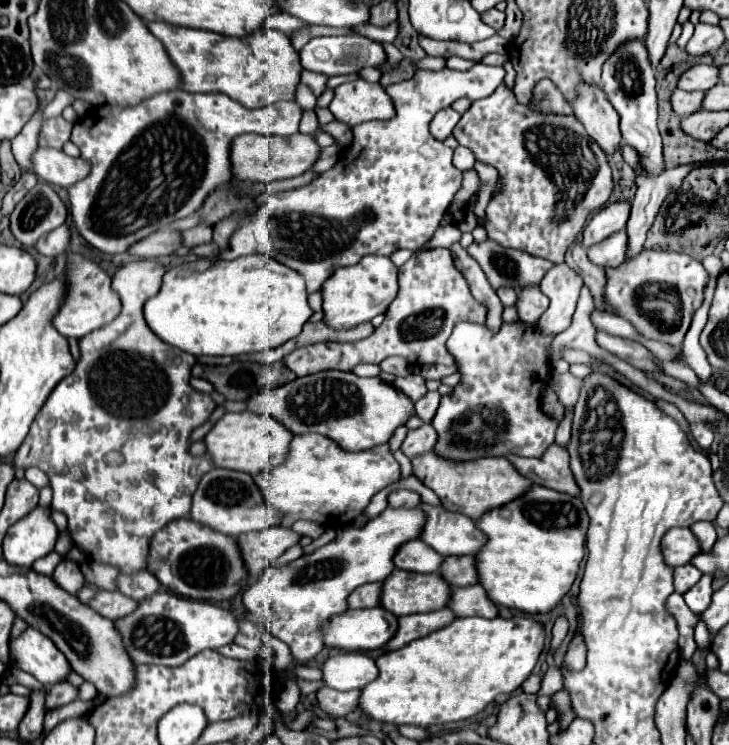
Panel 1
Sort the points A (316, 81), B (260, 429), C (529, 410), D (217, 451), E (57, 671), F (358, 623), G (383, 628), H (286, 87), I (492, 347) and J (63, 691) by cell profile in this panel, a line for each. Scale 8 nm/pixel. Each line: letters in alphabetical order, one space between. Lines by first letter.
A
B D
C I
E
F G
H
J

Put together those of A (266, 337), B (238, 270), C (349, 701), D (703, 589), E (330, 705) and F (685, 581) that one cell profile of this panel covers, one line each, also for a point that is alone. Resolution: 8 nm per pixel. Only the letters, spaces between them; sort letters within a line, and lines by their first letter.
A B
C E
D
F

